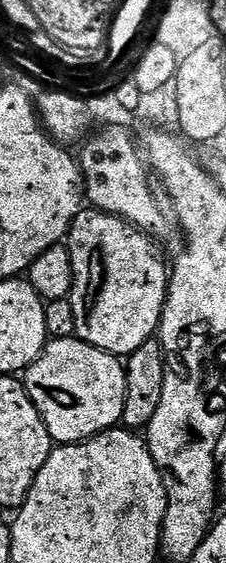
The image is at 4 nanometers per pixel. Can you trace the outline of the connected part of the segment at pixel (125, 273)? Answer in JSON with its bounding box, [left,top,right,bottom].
[65,209,169,357]

